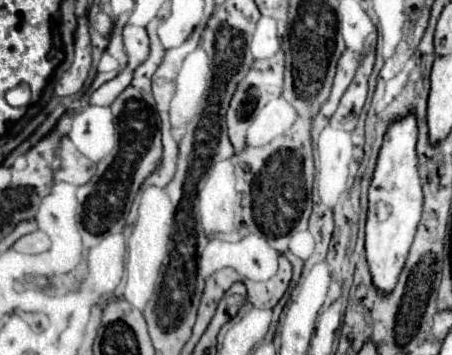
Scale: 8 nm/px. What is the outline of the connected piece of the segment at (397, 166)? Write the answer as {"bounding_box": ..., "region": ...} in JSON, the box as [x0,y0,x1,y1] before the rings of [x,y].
{"bounding_box":[364,115,422,295],"region":[[[406,115],[406,119],[396,121],[388,129],[376,163],[374,179],[368,189],[368,217],[364,243],[366,261],[374,287],[384,295],[388,295],[398,281],[422,213],[422,183],[416,169],[416,139],[418,129],[414,115]]]}

